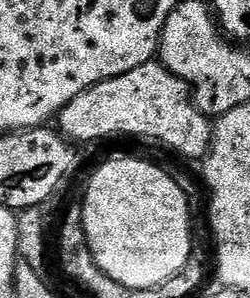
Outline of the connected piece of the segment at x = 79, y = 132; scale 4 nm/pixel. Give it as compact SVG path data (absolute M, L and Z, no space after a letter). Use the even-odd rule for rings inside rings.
M160 61L145 63L140 69L132 69L132 73L112 77L80 93L80 97L64 105L56 117L56 127L75 144L110 139L113 135L135 135L138 139L155 139L186 159L198 160L209 151L212 134L211 120L196 109L188 84Z

